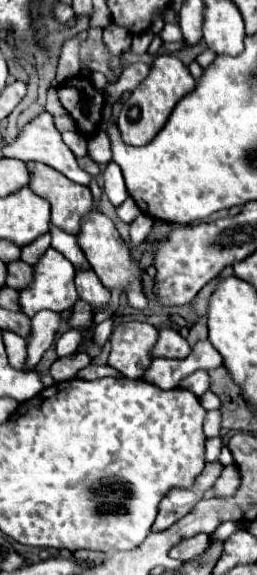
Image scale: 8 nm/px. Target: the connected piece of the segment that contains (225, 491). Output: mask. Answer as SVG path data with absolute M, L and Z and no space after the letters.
M232 463L232 465L228 465L228 467L222 471L222 475L220 475L220 479L214 483L212 491L214 491L214 495L218 495L218 497L230 497L234 491L238 491L238 487L240 487L240 471L238 471L238 467Z

